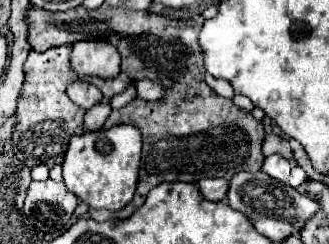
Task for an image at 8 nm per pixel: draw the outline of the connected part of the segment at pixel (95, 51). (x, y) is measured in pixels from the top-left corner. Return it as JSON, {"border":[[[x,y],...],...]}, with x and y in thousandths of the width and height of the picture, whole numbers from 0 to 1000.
{"border":[[[246,164],[222,180],[216,270],[240,311],[277,303],[307,320],[337,320],[362,303],[368,230],[343,180],[313,164]]]}

